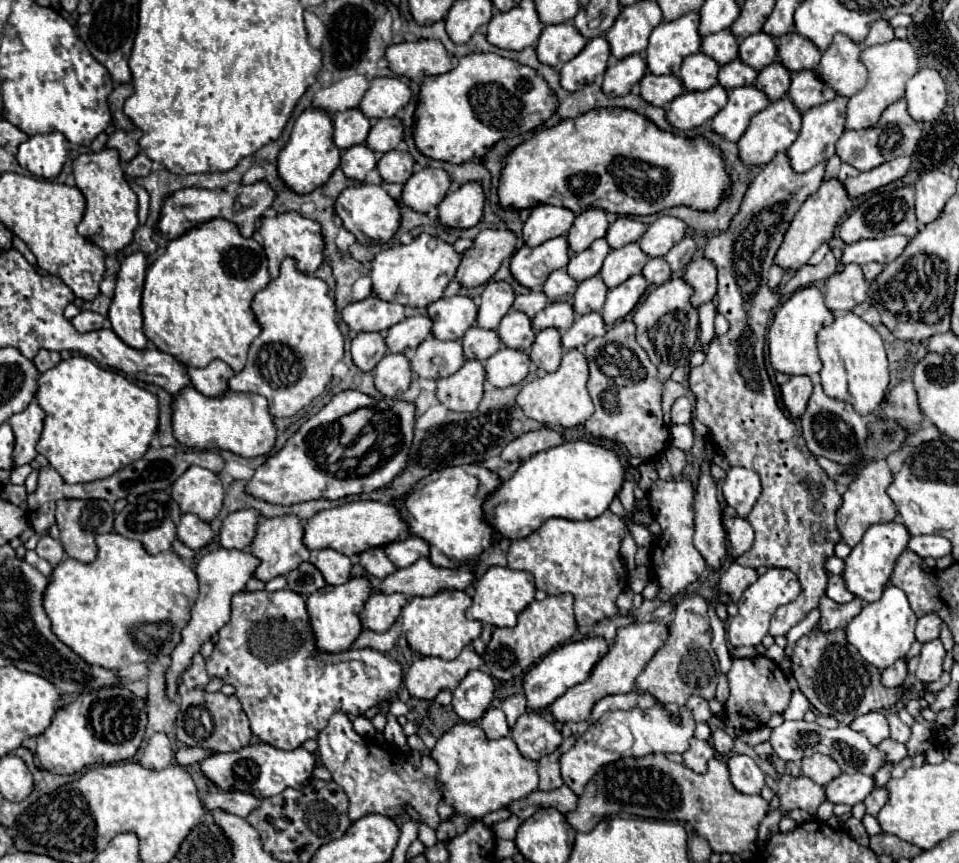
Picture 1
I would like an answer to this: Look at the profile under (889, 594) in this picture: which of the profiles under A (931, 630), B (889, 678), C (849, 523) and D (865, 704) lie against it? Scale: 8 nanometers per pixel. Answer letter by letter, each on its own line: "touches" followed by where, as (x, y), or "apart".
A: touches (914, 628)
B: touches (892, 664)
C: apart
D: touches (858, 652)

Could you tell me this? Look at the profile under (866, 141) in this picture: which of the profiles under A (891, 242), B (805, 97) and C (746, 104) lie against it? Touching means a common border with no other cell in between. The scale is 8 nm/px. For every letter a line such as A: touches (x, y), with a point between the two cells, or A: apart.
A: apart
B: apart
C: apart

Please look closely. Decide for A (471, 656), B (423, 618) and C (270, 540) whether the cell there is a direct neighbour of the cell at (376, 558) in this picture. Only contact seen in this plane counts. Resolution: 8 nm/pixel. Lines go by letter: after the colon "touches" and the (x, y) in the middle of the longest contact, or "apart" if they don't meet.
A: apart
B: apart
C: apart

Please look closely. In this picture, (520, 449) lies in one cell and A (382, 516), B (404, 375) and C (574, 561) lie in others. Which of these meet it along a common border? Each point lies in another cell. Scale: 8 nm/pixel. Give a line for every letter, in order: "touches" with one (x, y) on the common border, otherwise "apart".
A: apart
B: apart
C: apart

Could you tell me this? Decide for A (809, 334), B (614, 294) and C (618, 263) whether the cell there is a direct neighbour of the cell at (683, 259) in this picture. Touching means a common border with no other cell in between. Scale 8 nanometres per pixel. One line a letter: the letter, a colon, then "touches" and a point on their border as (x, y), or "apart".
A: apart
B: apart
C: apart

